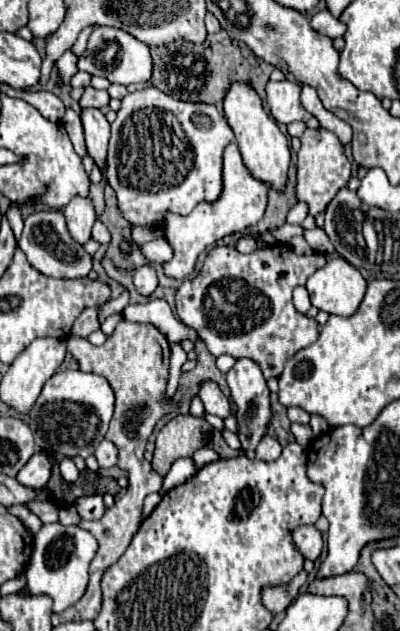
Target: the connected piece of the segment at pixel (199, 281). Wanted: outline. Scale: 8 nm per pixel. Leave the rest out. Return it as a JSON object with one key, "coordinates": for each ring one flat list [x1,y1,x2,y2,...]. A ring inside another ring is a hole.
{"coordinates":[[275,244,265,250,257,248,251,254,241,254,231,246,215,246,207,254,201,272,193,280,185,280,177,290,177,316,185,326,197,330,213,356,229,354,233,358,251,358,259,364,265,378,277,378,283,372,287,358,301,348,311,346,319,336,317,322,295,310,291,294,295,286,305,284,307,278,325,264,327,260,323,254,297,256,287,244]]}

